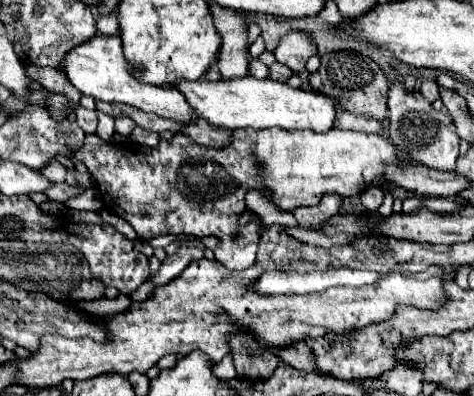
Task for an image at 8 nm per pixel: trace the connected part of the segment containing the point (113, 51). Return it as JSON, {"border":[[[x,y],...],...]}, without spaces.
{"border":[[[97,35],[97,37],[89,39],[87,43],[75,47],[71,53],[67,53],[59,67],[63,67],[67,79],[83,95],[91,95],[101,101],[129,103],[145,113],[157,113],[159,117],[169,117],[173,121],[189,121],[189,123],[197,121],[197,117],[193,117],[193,111],[189,109],[189,103],[185,101],[185,97],[181,97],[181,93],[177,93],[177,89],[147,85],[135,77],[135,69],[125,59],[121,37],[117,37],[117,35],[113,35],[113,37]]]}

